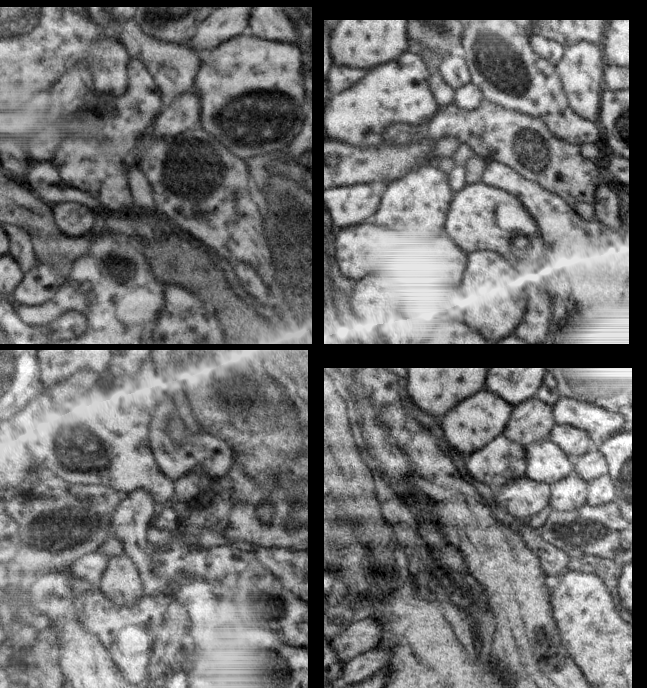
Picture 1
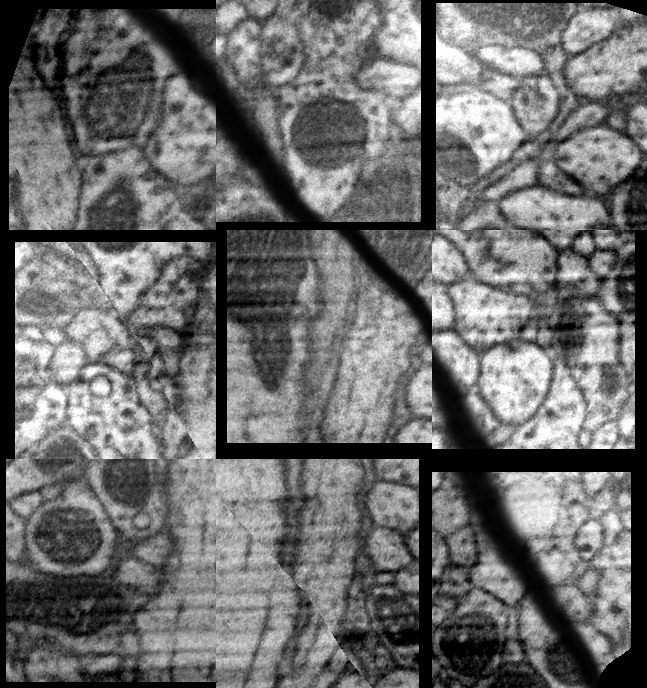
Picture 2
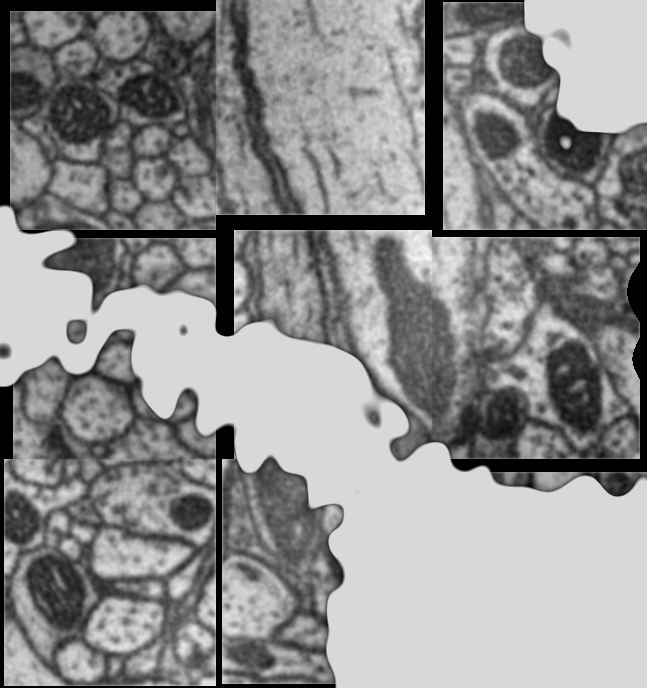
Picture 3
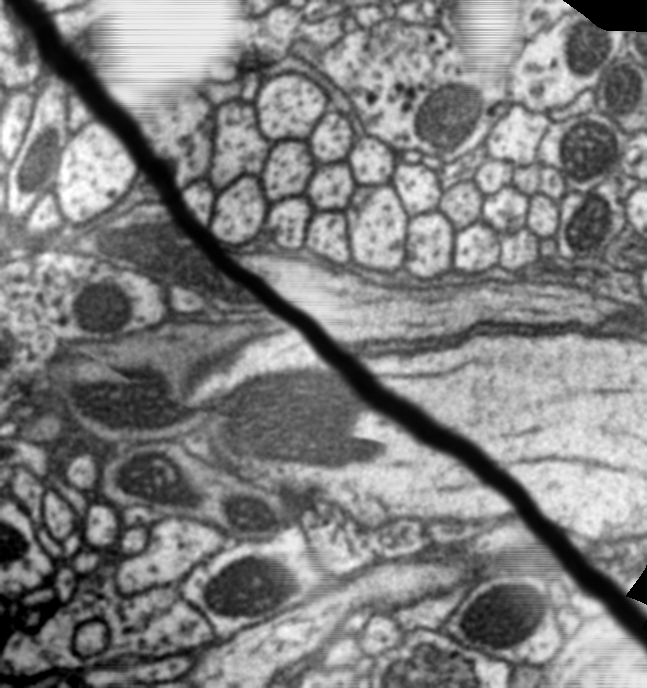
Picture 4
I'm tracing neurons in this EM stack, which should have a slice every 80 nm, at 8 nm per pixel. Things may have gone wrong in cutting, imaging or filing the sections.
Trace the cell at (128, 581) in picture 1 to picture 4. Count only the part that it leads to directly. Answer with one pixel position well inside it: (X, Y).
(380, 634)

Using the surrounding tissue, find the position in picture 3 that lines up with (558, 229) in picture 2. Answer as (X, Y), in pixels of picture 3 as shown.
(133, 544)

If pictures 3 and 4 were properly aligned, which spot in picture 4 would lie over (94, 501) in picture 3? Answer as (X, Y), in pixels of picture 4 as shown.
(183, 94)

